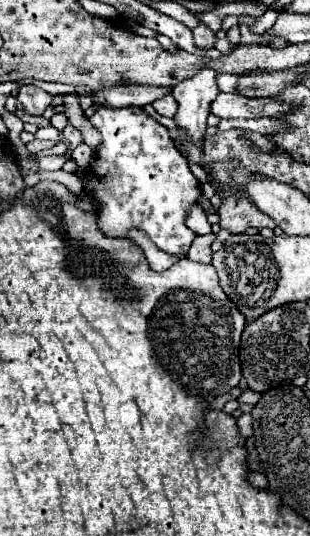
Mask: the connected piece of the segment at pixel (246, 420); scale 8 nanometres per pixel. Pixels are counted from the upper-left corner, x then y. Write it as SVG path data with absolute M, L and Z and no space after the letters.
M244 413L242 417L238 417L236 423L238 423L238 429L240 429L240 437L248 439L252 435L252 415Z

